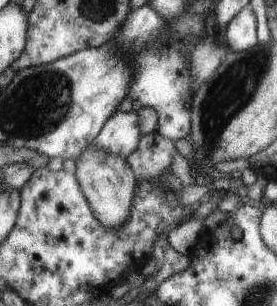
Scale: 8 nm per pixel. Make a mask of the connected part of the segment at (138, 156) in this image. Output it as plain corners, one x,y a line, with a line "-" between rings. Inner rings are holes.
157,131
140,136
136,147
125,160
134,172
134,182
155,179
164,174
177,153
174,141
163,138

